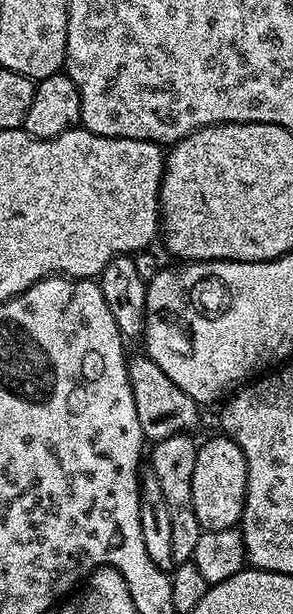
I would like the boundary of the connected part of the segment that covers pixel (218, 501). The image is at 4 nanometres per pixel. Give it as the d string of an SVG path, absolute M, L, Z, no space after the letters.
M216 434L208 444L199 444L197 466L193 466L193 506L197 522L205 530L236 527L243 519L243 498L247 495L247 463L241 446Z

